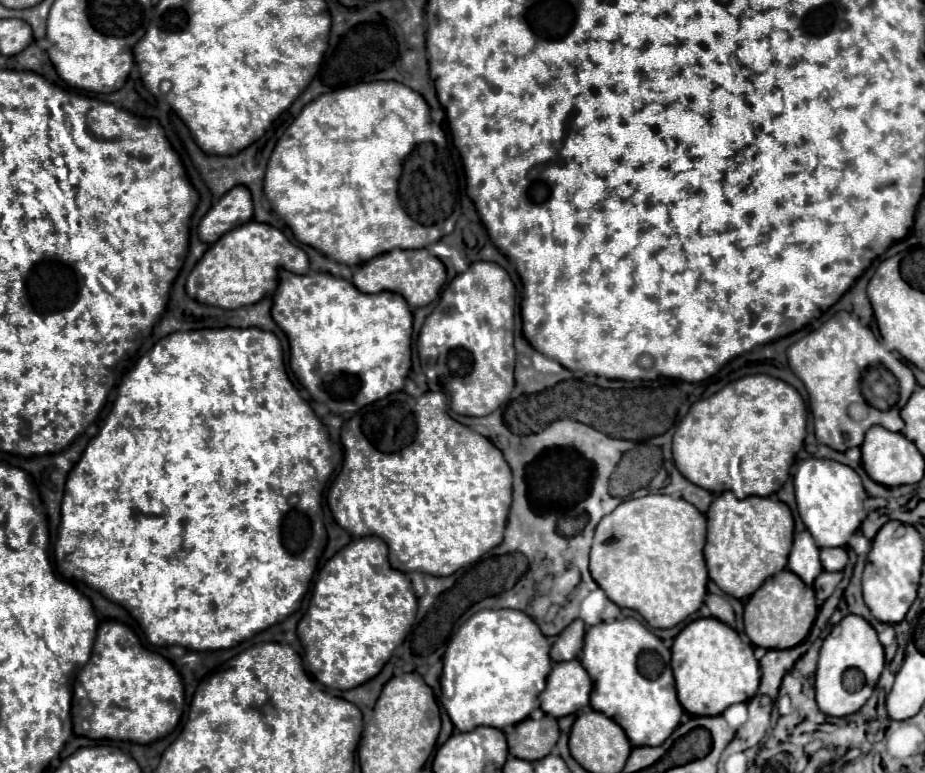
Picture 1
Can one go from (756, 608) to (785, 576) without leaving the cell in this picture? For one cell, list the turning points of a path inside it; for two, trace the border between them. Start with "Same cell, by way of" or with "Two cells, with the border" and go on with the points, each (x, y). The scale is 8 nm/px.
Same cell, by way of (766, 589)

